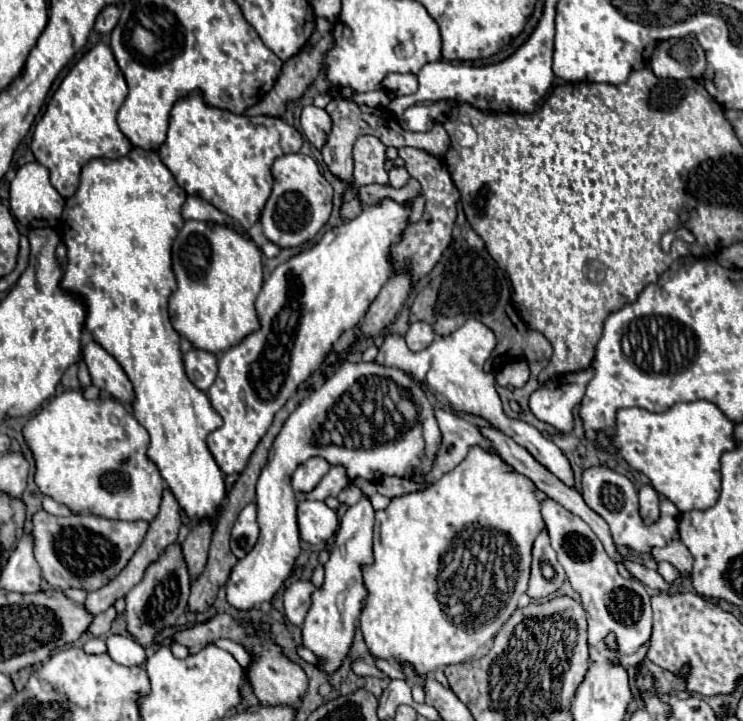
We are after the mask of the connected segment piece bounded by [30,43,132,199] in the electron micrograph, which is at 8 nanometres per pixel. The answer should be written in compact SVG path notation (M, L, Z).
M98 43L68 71L48 101L46 113L36 123L30 149L36 161L50 171L50 181L64 199L78 191L80 171L88 161L100 157L120 159L132 149L130 139L120 131L116 123L118 109L126 95L128 85L112 55L110 45Z

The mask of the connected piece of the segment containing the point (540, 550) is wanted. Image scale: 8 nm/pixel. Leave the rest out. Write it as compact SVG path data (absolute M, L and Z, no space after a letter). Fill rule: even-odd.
M542 529L542 533L536 537L532 547L532 573L530 573L528 595L532 599L546 597L554 593L564 579L566 573L556 559L556 551L552 551L548 531Z

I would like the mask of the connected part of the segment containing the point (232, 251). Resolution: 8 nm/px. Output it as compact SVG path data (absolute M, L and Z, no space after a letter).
M186 221L172 245L172 271L176 275L178 289L170 295L170 323L172 327L190 341L192 349L222 353L240 339L252 335L260 329L260 317L256 315L256 295L262 287L262 253L258 245L250 239L244 239L240 233L224 227L202 221Z

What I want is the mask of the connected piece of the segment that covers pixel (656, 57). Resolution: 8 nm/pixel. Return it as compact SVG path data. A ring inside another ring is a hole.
M694 37L668 39L654 49L650 69L660 79L700 77L706 69L706 57Z

